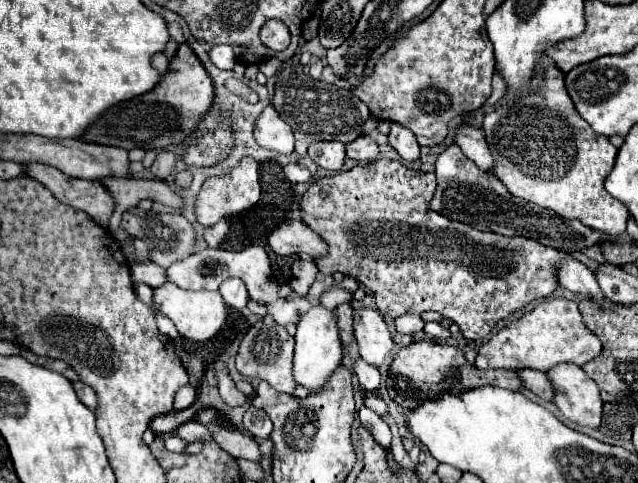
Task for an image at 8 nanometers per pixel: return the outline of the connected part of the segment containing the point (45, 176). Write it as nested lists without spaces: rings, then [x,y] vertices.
[[[26,163],[24,167],[26,175],[48,187],[58,201],[86,211],[98,225],[108,227],[108,219],[114,211],[114,201],[102,183],[68,177],[56,167],[44,163]]]

